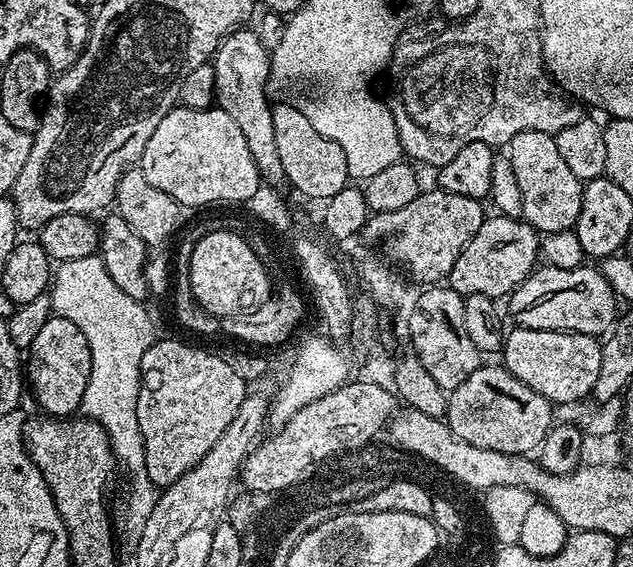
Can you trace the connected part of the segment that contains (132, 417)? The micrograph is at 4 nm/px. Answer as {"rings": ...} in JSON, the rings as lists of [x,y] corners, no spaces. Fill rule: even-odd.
{"rings":[[[100,256],[62,261],[52,274],[52,312],[63,319],[71,319],[71,323],[83,331],[87,347],[91,347],[91,375],[83,391],[80,412],[107,431],[118,466],[123,467],[125,498],[121,501],[121,510],[118,513],[116,510],[115,525],[129,547],[139,543],[159,496],[158,486],[154,485],[151,475],[147,475],[145,444],[143,431],[139,431],[137,410],[143,355],[155,340],[153,321],[145,308],[142,302],[119,291],[115,279],[107,275],[107,267]]]}

